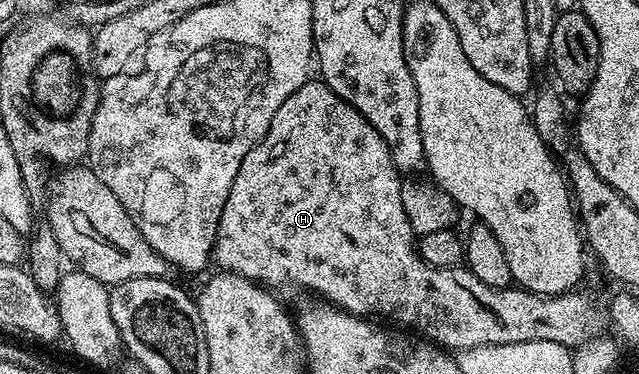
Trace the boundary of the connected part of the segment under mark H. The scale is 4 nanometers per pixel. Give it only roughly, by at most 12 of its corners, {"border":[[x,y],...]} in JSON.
{"border":[[322,80],[242,160],[214,262],[452,352],[593,333],[580,292],[417,250]]}

